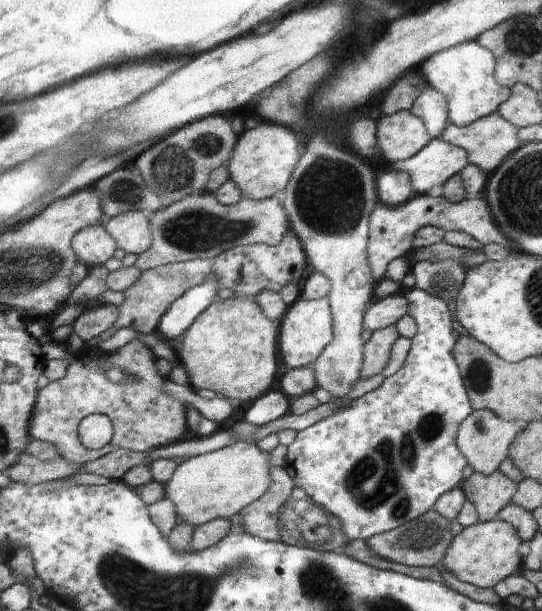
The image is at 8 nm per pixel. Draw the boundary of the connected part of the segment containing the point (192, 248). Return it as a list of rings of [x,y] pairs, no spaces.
[[[209,192],[189,195],[177,202],[169,201],[162,209],[151,214],[150,219],[152,246],[147,251],[139,253],[134,263],[140,272],[167,266],[169,263],[185,263],[198,256],[213,260],[235,245],[248,246],[248,244],[265,243],[270,246],[279,246],[291,227],[283,204],[274,197],[255,200],[242,196],[236,203],[226,205],[220,203],[214,193]]]

